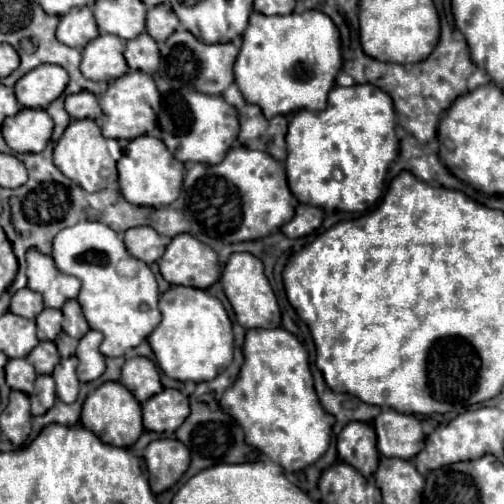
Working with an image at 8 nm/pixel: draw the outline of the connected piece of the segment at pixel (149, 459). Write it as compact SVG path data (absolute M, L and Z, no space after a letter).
M159 438L145 448L143 458L149 470L151 490L159 494L177 484L177 480L185 474L189 468L191 452L183 442L175 438Z

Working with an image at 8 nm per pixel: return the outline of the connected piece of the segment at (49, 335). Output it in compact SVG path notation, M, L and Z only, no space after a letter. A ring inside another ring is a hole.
M45 308L35 318L35 322L37 322L37 336L39 336L39 340L55 340L55 336L61 332L63 314L61 314L61 310Z

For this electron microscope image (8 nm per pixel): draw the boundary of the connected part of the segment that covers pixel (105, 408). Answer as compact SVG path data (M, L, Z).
M105 382L93 394L87 396L87 400L83 404L83 412L81 412L81 424L87 430L95 432L95 436L99 436L99 440L103 440L105 444L131 448L143 432L141 406L135 400L135 396L131 396L131 392L127 392L127 388L123 388L121 382Z

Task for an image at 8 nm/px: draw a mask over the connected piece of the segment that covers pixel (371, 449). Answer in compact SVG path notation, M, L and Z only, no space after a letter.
M349 422L337 438L337 454L341 462L351 464L365 478L373 476L379 464L373 426L367 422Z

